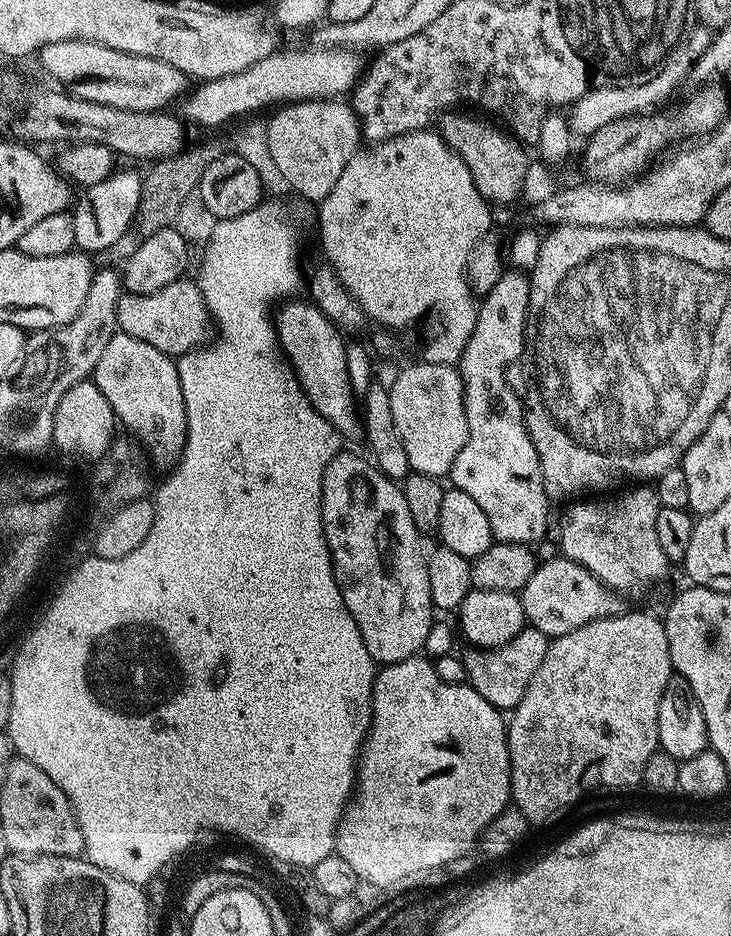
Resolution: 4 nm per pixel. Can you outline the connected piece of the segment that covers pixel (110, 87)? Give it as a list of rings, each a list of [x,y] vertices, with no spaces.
[[[81,40],[48,44],[40,49],[38,59],[41,70],[50,79],[57,80],[52,82],[63,86],[71,95],[118,110],[159,112],[167,109],[167,104],[175,105],[190,88],[190,77],[166,62],[126,54],[122,50],[110,50],[110,46]]]

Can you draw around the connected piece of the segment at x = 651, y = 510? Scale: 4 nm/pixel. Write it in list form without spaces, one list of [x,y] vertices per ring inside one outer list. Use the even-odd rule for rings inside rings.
[[[632,486],[616,495],[584,498],[565,507],[568,509],[560,524],[560,548],[564,551],[561,553],[563,559],[586,566],[594,578],[620,593],[621,597],[644,596],[655,584],[663,582],[670,568],[654,527],[661,508],[660,500],[652,486]]]

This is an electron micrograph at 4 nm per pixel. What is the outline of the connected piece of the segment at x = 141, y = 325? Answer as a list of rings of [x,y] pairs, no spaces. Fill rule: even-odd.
[[[181,278],[170,282],[170,286],[154,290],[154,294],[124,292],[118,302],[117,329],[142,342],[150,342],[154,350],[162,350],[162,354],[173,358],[195,352],[209,339],[208,327],[213,327],[214,321],[208,314],[199,283],[195,279],[188,279]]]

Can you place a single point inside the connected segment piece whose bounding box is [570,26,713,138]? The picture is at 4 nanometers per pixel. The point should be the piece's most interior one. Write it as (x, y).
(600, 106)

